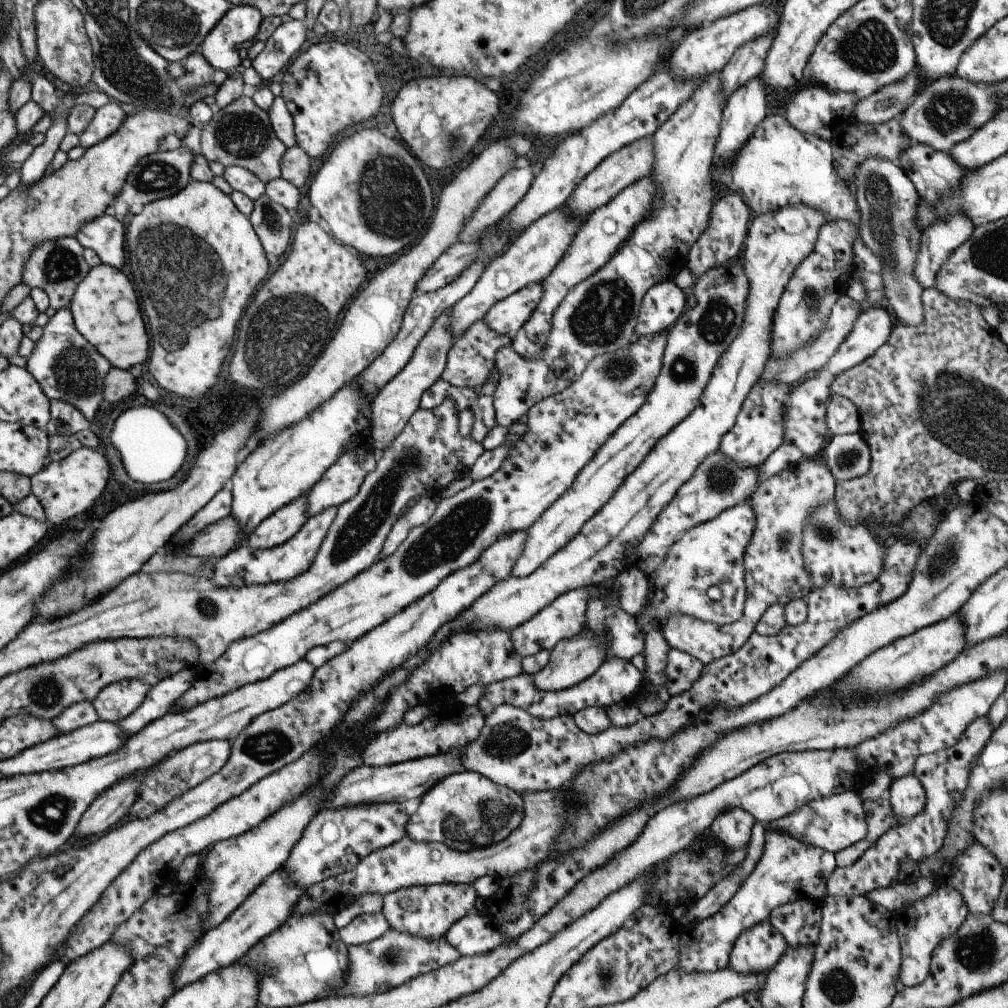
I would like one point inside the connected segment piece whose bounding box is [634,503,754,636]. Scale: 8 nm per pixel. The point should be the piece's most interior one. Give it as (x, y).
(710, 554)

